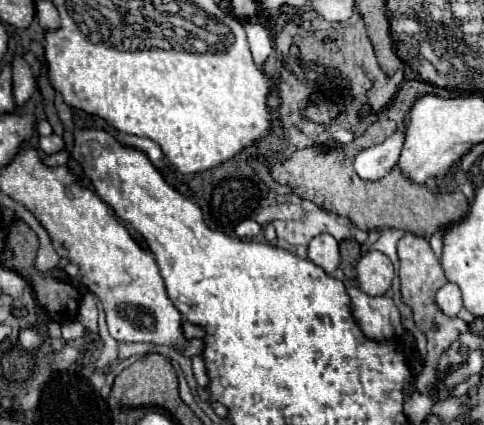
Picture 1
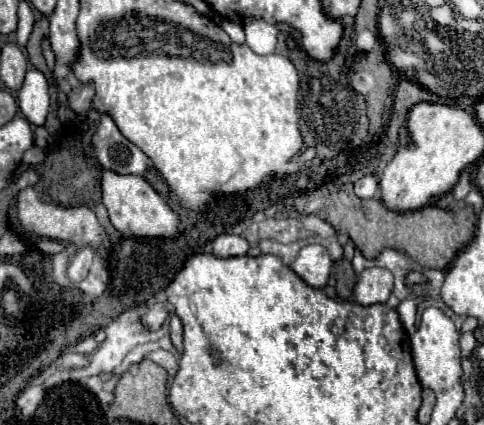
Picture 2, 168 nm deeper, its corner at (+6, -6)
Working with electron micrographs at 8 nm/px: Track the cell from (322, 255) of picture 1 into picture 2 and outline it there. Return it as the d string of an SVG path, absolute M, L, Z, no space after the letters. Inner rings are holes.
M308 244L300 250L298 258L292 264L292 270L308 284L314 288L324 288L330 270L332 270L332 258L328 250L320 244Z

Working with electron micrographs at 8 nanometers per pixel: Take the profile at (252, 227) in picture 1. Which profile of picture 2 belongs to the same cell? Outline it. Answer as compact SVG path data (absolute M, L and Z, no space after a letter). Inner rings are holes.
M222 234L214 240L214 254L216 256L244 256L248 252L248 240L234 234Z

